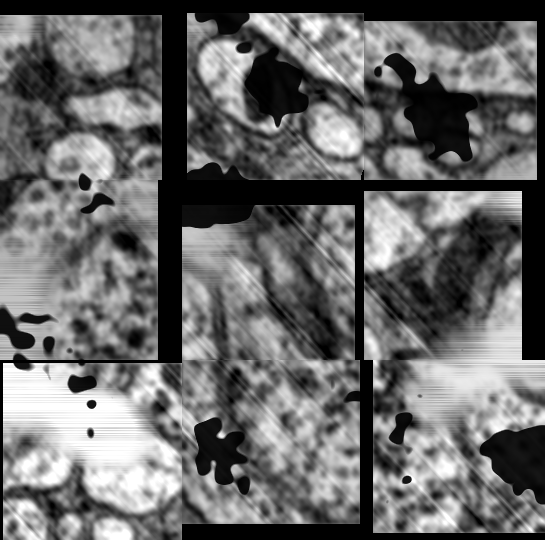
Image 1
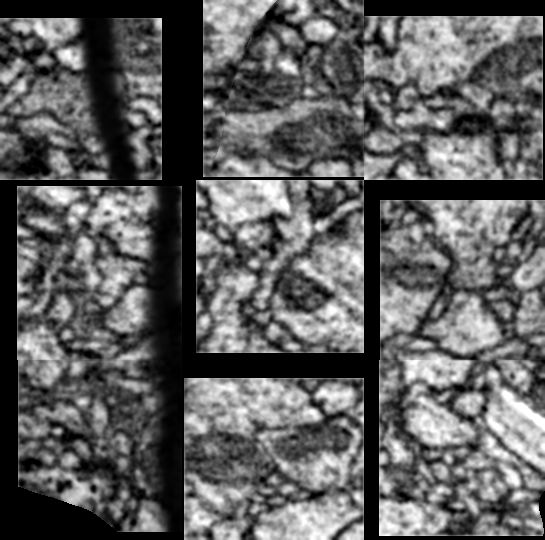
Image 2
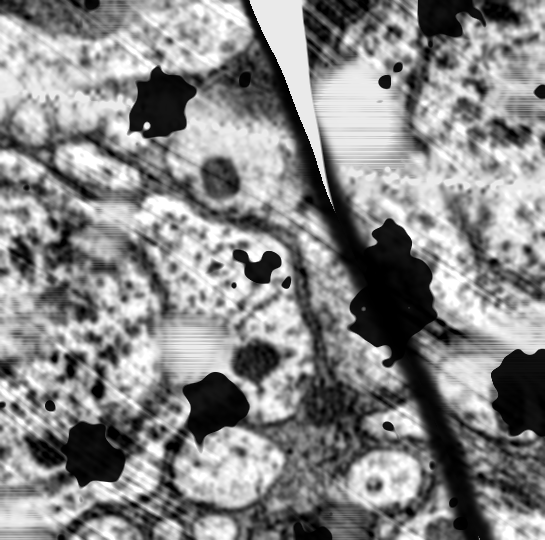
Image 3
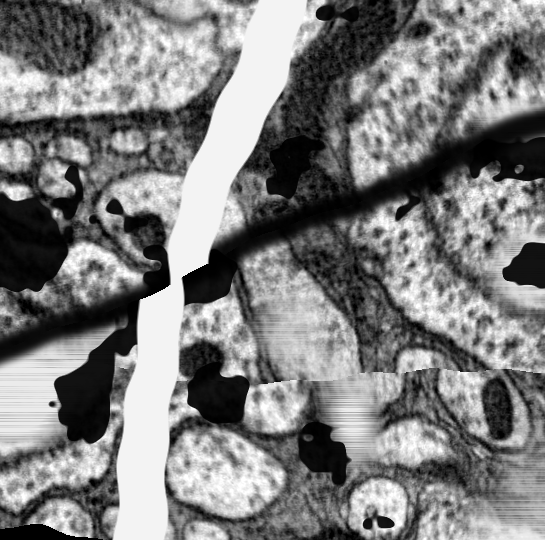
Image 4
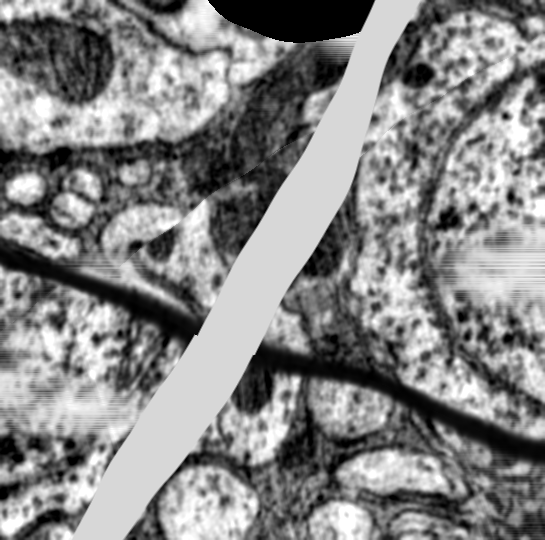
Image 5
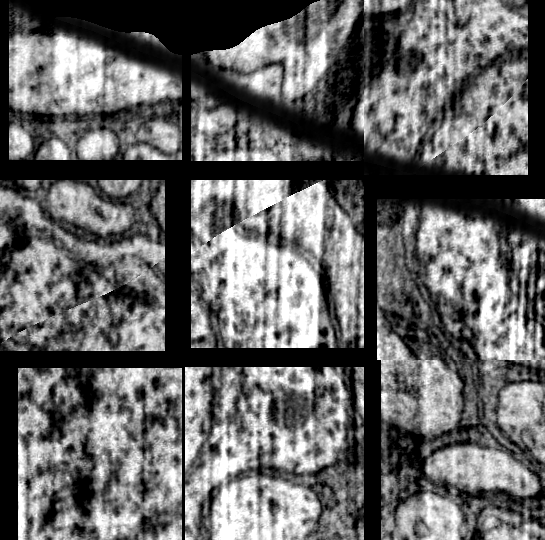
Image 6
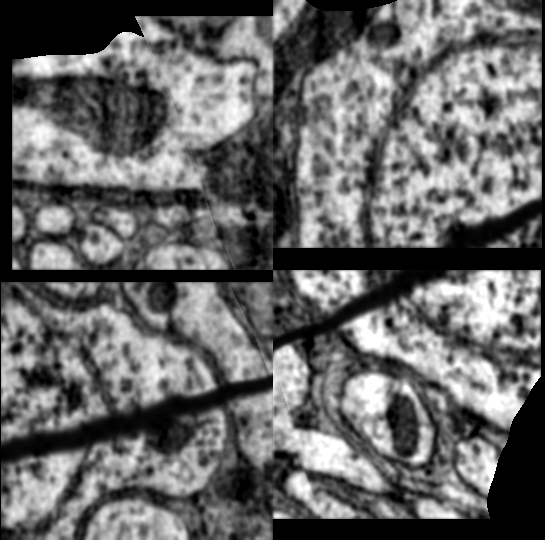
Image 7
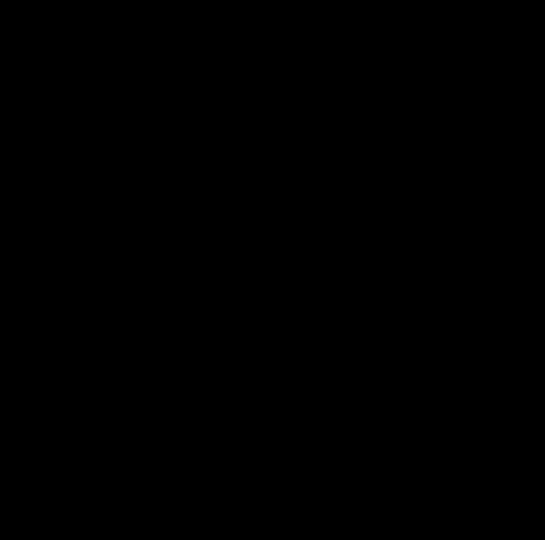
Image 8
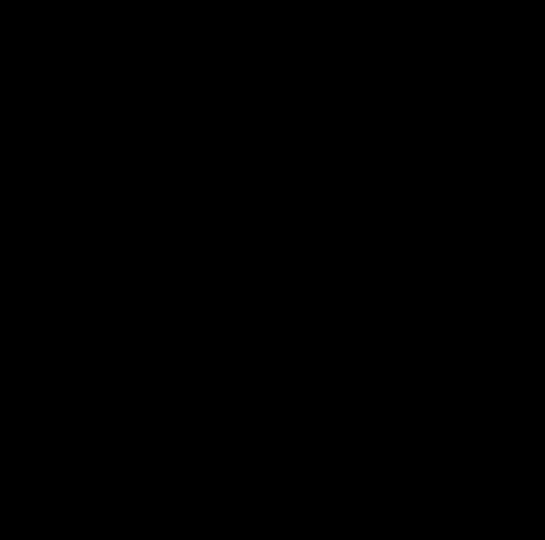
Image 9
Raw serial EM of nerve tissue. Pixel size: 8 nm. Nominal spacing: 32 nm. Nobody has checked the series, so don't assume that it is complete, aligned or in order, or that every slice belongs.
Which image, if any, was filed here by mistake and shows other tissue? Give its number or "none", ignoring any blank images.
2

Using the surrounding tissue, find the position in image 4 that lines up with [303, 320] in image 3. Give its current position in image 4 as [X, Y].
[245, 320]

